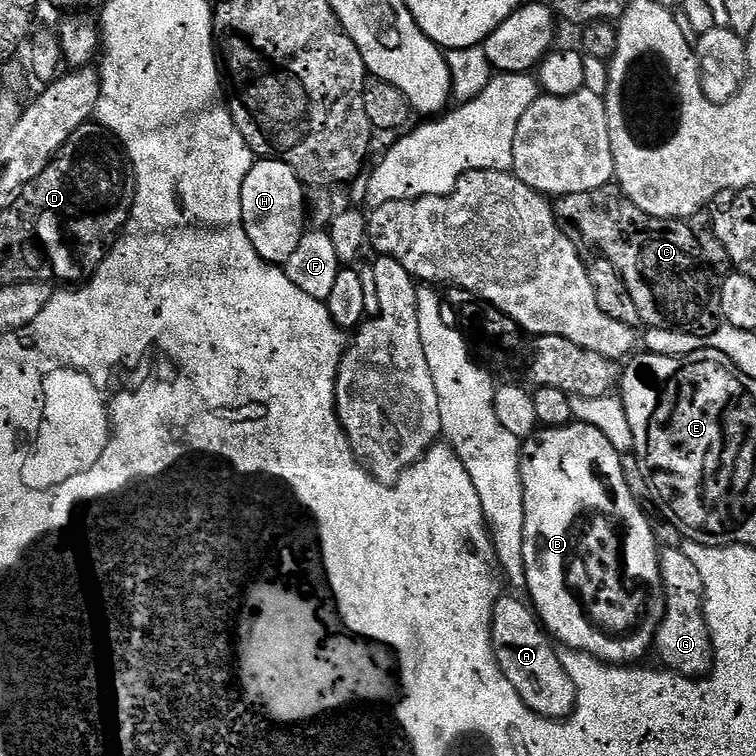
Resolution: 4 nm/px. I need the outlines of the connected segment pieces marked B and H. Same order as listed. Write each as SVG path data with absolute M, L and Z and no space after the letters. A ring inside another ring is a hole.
M571 422L560 428L541 427L535 434L525 439L520 454L520 473L522 474L522 490L524 491L524 577L526 589L532 595L531 607L540 618L540 623L557 641L561 640L568 650L585 652L613 666L632 666L643 658L647 652L653 651L656 632L664 617L664 579L660 573L661 549L656 548L656 536L652 533L652 524L646 513L640 509L641 501L630 490L626 482L626 474L622 470L622 456L602 434L592 425Z
M260 158L253 163L250 174L246 174L246 182L242 182L242 223L254 250L258 250L268 264L283 266L290 254L298 250L298 242L302 242L306 231L306 188L289 164L271 158Z

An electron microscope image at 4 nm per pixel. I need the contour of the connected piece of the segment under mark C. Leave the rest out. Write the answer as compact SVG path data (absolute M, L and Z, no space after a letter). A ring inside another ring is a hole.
M616 186L559 197L555 201L554 211L556 225L570 239L579 242L585 249L597 248L595 251L599 255L614 262L614 270L622 278L622 282L626 282L626 290L630 290L630 298L634 298L634 306L638 306L641 321L645 325L660 328L664 332L684 332L687 336L699 338L711 338L715 332L721 331L718 284L712 269L702 258L702 250L687 223L660 220L646 214L641 208L634 206L634 202L630 202L630 198Z

